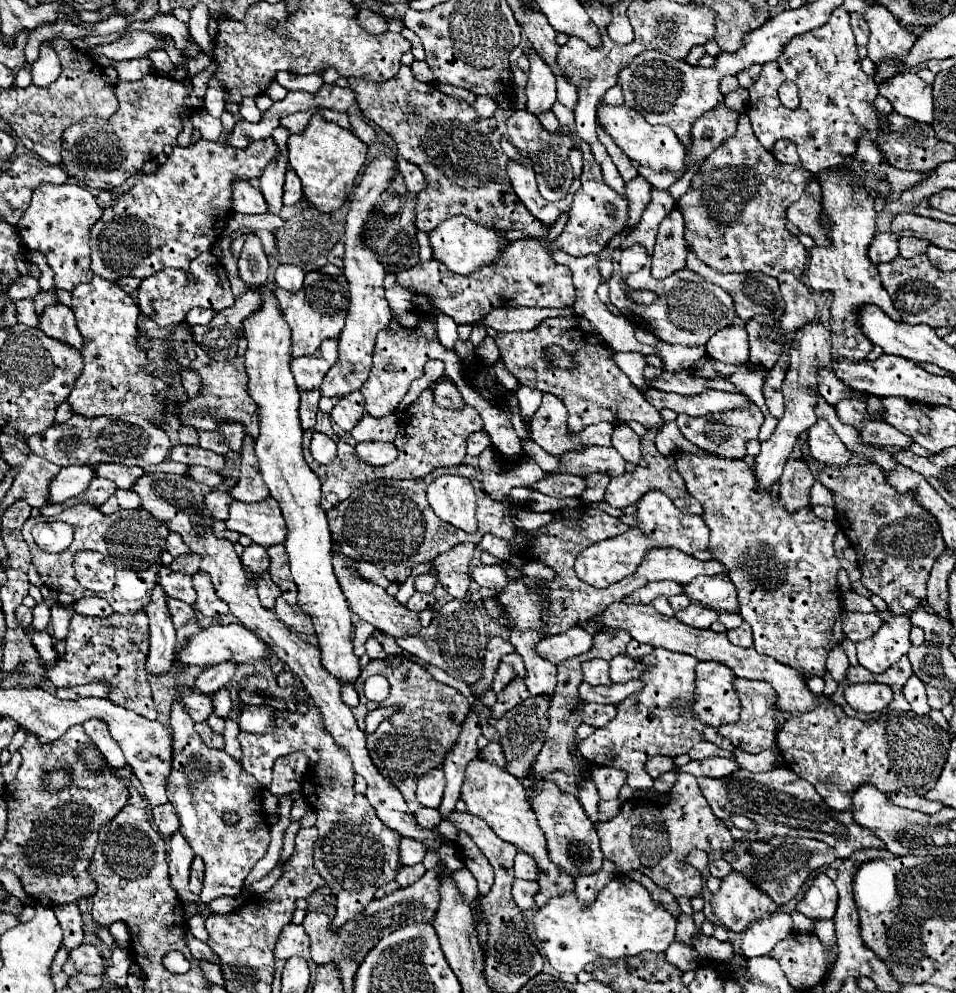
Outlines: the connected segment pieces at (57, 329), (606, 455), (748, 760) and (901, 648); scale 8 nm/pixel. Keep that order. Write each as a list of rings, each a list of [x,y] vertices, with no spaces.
[[[57,304],[57,308],[45,308],[45,312],[41,316],[41,322],[39,322],[39,328],[49,338],[55,338],[63,344],[69,344],[79,352],[83,350],[85,340],[83,340],[81,332],[77,330],[75,316],[73,316],[71,308],[63,306],[63,304]]]
[[[589,446],[581,450],[571,450],[561,456],[561,470],[557,474],[569,472],[575,476],[587,476],[593,472],[607,472],[609,476],[621,476],[625,472],[625,460],[615,448]]]
[[[735,748],[733,752],[735,760],[741,764],[741,768],[747,768],[751,772],[765,772],[765,770],[773,770],[777,768],[777,762],[775,762],[775,750],[765,750],[765,752],[759,752],[759,754],[747,754],[747,752],[741,752]]]
[[[889,616],[875,636],[857,644],[857,660],[873,674],[885,672],[911,648],[909,616]]]

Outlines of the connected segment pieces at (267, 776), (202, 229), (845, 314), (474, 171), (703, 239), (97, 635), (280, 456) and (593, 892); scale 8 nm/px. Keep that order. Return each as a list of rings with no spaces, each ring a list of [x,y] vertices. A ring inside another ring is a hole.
[[[309,706],[305,714],[293,710],[273,710],[275,726],[271,732],[263,734],[249,734],[239,730],[239,744],[243,750],[241,766],[255,776],[261,786],[267,788],[272,782],[273,762],[279,756],[287,756],[291,752],[305,752],[309,758],[309,772],[307,780],[301,784],[301,792],[317,812],[317,842],[313,864],[319,876],[329,884],[331,892],[335,894],[337,914],[333,918],[333,926],[341,928],[347,920],[355,918],[373,898],[377,888],[395,880],[395,874],[401,868],[399,862],[399,840],[401,836],[387,828],[375,816],[371,804],[363,794],[353,790],[355,772],[351,768],[351,760],[343,748],[335,744],[331,734],[323,728],[321,716],[315,706]]]
[[[271,138],[251,142],[245,150],[231,148],[221,142],[199,140],[195,146],[173,148],[173,156],[167,156],[167,162],[161,164],[155,174],[141,176],[135,186],[123,194],[115,206],[105,208],[99,222],[91,228],[91,270],[107,280],[119,280],[123,276],[147,278],[163,268],[181,268],[187,270],[189,262],[195,260],[201,252],[211,250],[225,230],[227,218],[233,212],[231,196],[235,180],[253,180],[263,174],[265,166],[277,156],[279,150]]]
[[[827,170],[819,174],[821,188],[823,188],[823,218],[821,222],[831,228],[831,246],[819,248],[813,246],[809,252],[809,284],[817,292],[831,292],[831,340],[833,340],[833,360],[849,358],[849,360],[865,360],[867,352],[873,350],[871,340],[863,336],[859,328],[859,308],[865,304],[877,304],[885,314],[893,320],[901,320],[899,312],[895,310],[889,294],[883,290],[877,266],[867,258],[867,248],[875,236],[875,208],[871,196],[861,186],[849,184],[849,178],[841,176],[835,170]]]
[[[401,66],[399,74],[383,84],[367,82],[367,80],[351,80],[347,78],[349,88],[355,92],[355,100],[359,106],[359,112],[375,122],[381,130],[385,130],[397,146],[397,152],[417,164],[425,178],[429,180],[429,188],[417,194],[417,208],[415,208],[415,226],[423,232],[431,232],[439,222],[463,214],[469,220],[475,220],[477,224],[499,228],[499,230],[521,230],[529,234],[531,238],[547,238],[549,228],[545,228],[537,218],[529,214],[529,210],[519,202],[515,196],[509,180],[505,166],[509,158],[501,150],[501,134],[497,130],[497,120],[495,118],[481,118],[477,116],[475,108],[459,102],[443,92],[439,92],[433,84],[423,84],[419,82],[407,66]]]
[[[743,114],[737,126],[735,138],[729,138],[721,144],[695,172],[691,180],[689,192],[685,192],[677,208],[683,212],[685,220],[685,242],[695,252],[703,264],[723,274],[727,272],[765,272],[769,276],[779,276],[781,272],[793,272],[797,278],[805,272],[807,264],[807,248],[787,230],[785,210],[791,202],[797,202],[805,190],[805,186],[817,178],[799,166],[781,166],[755,138],[749,118]]]
[[[143,610],[131,614],[111,614],[107,618],[75,614],[69,622],[69,634],[65,642],[67,650],[63,658],[45,672],[49,682],[53,682],[57,688],[73,688],[103,680],[105,684],[111,684],[111,696],[107,696],[107,700],[149,720],[157,718],[145,672],[145,660],[149,652],[149,620]]]
[[[269,280],[267,284],[261,284],[259,288],[263,288],[263,304],[259,306],[259,312],[253,312],[243,322],[243,332],[245,332],[245,338],[249,342],[247,352],[245,352],[245,366],[247,366],[247,374],[249,374],[249,396],[257,402],[259,420],[261,420],[261,432],[259,432],[259,438],[255,440],[255,454],[257,454],[259,464],[261,464],[263,480],[265,480],[267,488],[271,490],[271,496],[281,506],[283,518],[287,522],[289,534],[287,534],[287,540],[285,540],[285,550],[287,550],[287,556],[289,556],[289,566],[291,566],[293,580],[295,580],[297,590],[299,590],[297,604],[313,620],[315,634],[319,638],[321,662],[323,662],[325,670],[331,676],[335,676],[341,684],[355,684],[355,680],[361,674],[361,666],[359,666],[359,658],[353,654],[351,610],[347,608],[345,596],[343,596],[343,592],[337,584],[337,578],[335,578],[333,566],[331,566],[333,540],[331,540],[331,530],[329,530],[325,512],[319,506],[319,502],[321,502],[321,482],[311,472],[311,468],[307,466],[307,462],[303,458],[303,448],[301,448],[303,430],[301,430],[301,424],[299,424],[299,390],[297,390],[297,384],[295,384],[293,374],[289,370],[291,330],[287,328],[287,322],[283,320],[283,314],[279,312],[279,304],[275,304],[275,294],[273,292],[275,292],[277,286]]]
[[[603,860],[599,872],[575,878],[575,892],[565,892],[549,900],[545,908],[533,910],[529,920],[539,942],[545,946],[547,962],[557,972],[579,974],[585,964],[597,958],[617,960],[623,956],[641,954],[645,950],[663,952],[671,944],[677,920],[667,910],[659,908],[641,884],[617,874],[619,870],[615,868],[615,864],[611,864],[611,860]],[[577,898],[585,906],[581,906]]]

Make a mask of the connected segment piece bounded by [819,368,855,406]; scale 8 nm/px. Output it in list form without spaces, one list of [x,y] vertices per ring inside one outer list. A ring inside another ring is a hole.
[[[823,368],[819,370],[819,394],[823,396],[823,400],[827,400],[827,404],[835,406],[839,400],[851,398],[855,396],[853,390],[845,388],[831,372],[831,368]]]

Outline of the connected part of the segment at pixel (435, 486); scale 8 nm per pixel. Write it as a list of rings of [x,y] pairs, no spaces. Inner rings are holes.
[[[445,476],[435,478],[427,488],[427,502],[443,522],[461,528],[465,532],[475,532],[477,530],[475,502],[463,496],[467,494],[445,492]]]

